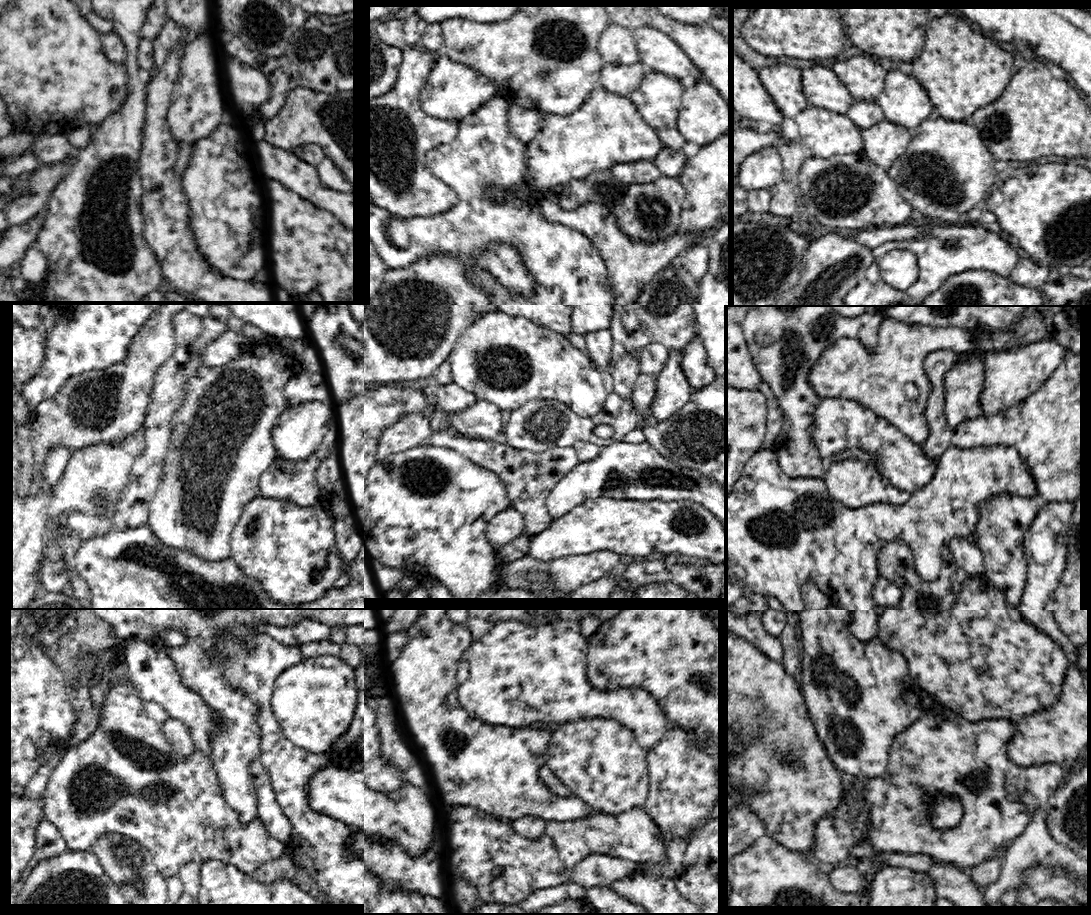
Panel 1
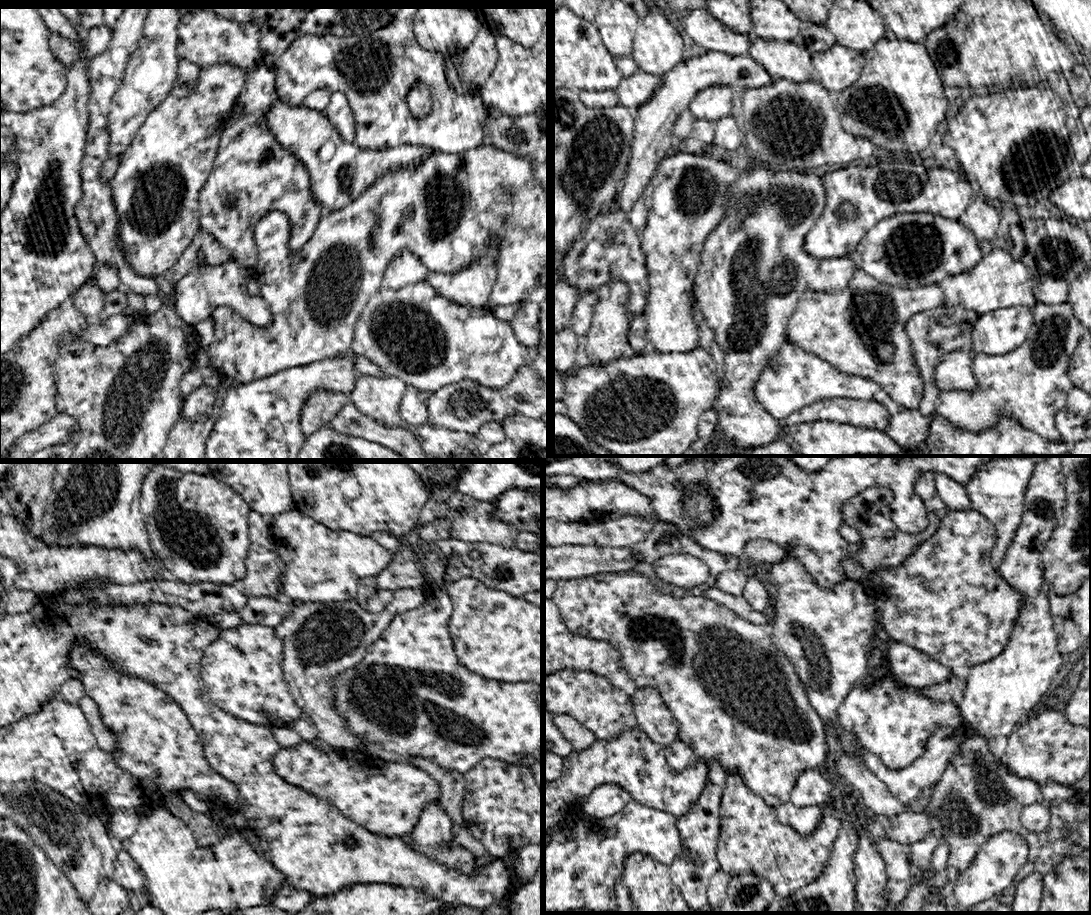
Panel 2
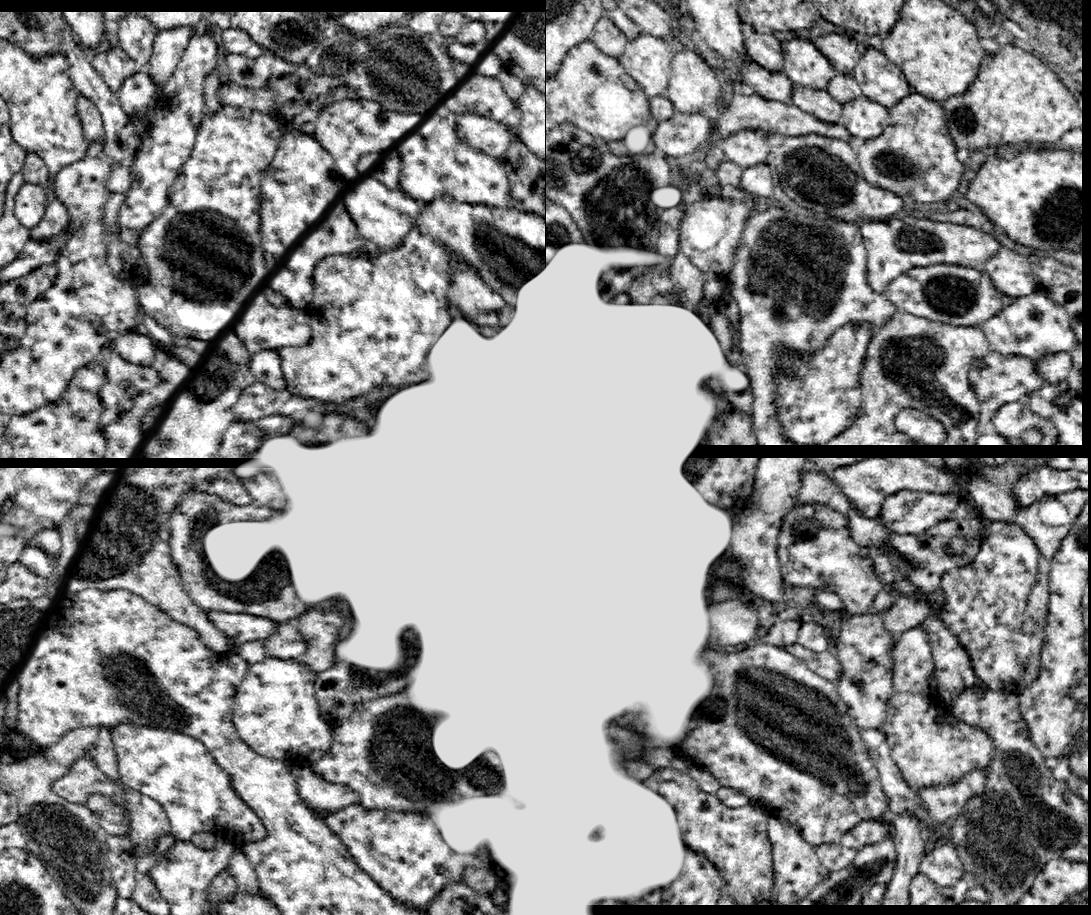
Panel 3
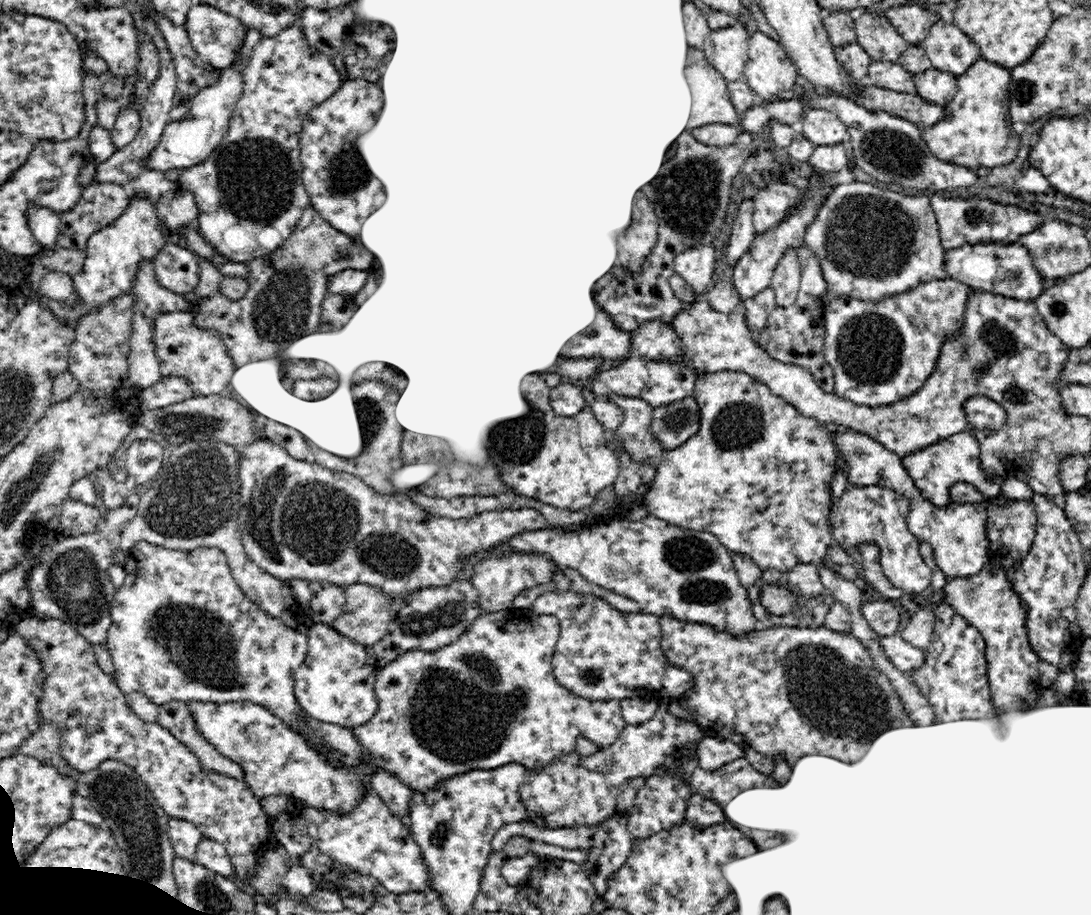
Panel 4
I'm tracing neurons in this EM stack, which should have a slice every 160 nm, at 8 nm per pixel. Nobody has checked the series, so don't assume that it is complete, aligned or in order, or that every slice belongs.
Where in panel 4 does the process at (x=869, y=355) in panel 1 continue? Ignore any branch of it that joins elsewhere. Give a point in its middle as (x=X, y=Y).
(x=1007, y=353)

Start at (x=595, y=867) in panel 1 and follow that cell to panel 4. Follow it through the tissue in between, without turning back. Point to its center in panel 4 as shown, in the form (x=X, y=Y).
(x=701, y=812)

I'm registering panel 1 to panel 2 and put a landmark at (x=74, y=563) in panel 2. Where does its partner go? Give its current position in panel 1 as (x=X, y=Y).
(x=158, y=593)

